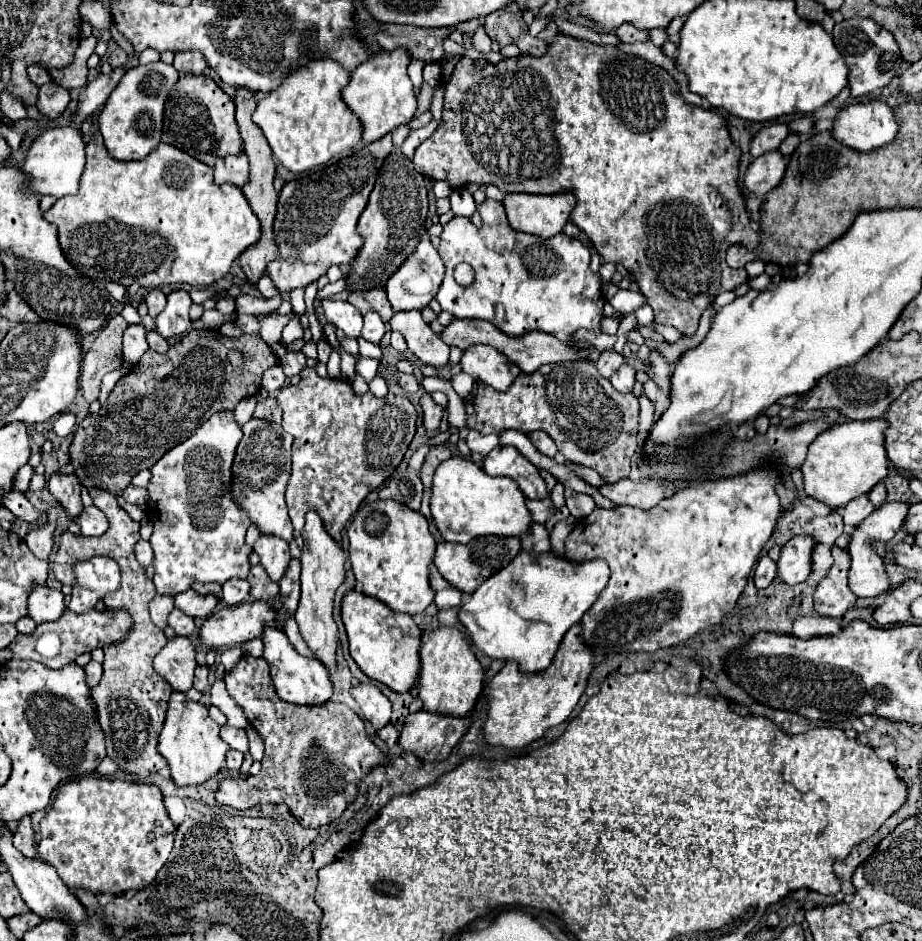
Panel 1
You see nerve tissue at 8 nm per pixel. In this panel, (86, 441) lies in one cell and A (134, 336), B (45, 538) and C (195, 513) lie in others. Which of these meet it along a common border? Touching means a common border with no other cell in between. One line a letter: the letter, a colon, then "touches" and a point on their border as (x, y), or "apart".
A: touches (141, 356)
B: apart
C: touches (183, 440)

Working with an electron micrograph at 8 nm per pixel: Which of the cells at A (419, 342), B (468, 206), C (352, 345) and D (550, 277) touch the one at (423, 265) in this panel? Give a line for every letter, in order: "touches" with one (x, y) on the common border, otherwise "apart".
A: touches (408, 311)
B: apart
C: apart
D: touches (444, 271)

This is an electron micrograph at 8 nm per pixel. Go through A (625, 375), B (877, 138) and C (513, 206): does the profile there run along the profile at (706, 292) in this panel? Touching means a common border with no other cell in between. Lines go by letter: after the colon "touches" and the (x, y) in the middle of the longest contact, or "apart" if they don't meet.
A: apart
B: apart
C: touches (549, 193)

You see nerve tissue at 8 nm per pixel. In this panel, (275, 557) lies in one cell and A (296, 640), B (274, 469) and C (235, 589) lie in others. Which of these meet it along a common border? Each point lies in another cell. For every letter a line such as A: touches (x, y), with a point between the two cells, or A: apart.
A: apart
B: touches (277, 535)
C: apart

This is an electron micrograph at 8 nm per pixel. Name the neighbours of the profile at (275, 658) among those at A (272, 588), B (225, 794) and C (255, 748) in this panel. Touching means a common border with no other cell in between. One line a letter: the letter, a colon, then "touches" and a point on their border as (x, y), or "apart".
A: apart
B: touches (280, 697)
C: apart

